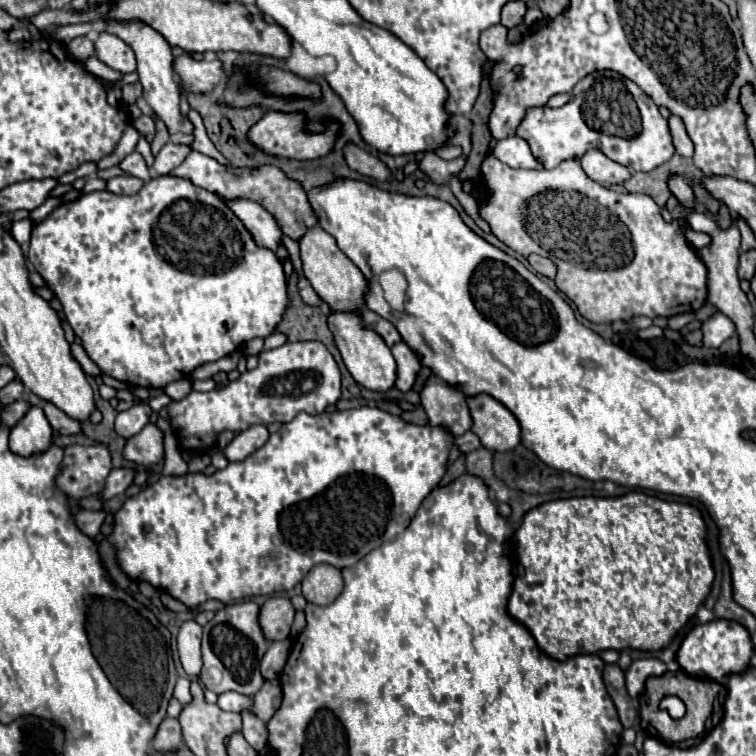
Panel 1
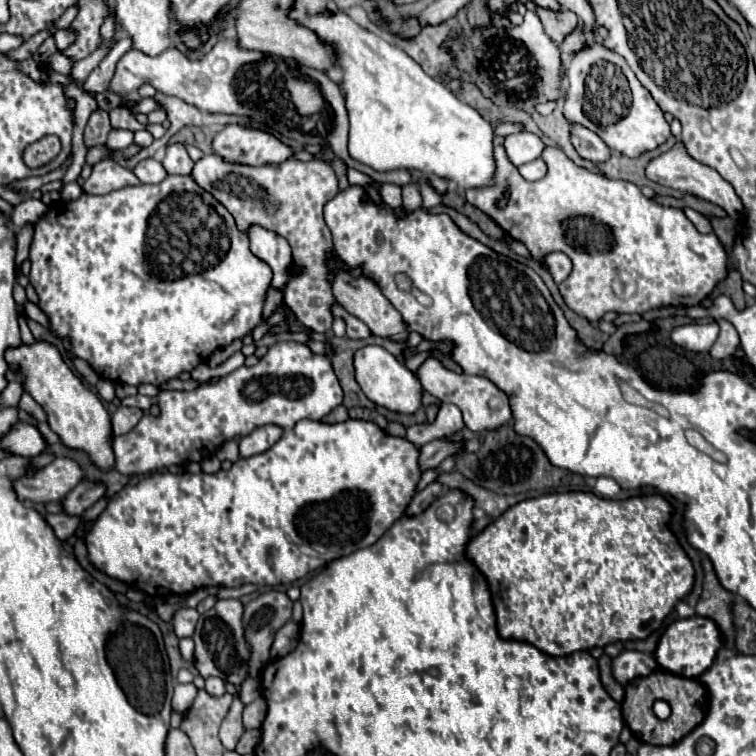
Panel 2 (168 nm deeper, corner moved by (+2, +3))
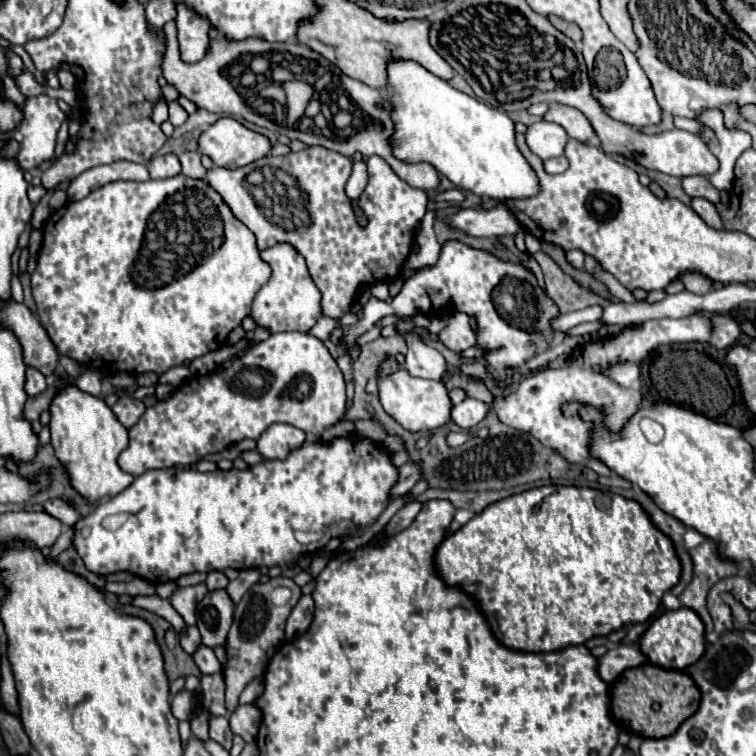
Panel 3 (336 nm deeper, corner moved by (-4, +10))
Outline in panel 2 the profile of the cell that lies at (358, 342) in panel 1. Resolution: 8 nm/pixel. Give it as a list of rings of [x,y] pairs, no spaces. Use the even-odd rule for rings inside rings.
[[[366,345],[354,353],[354,369],[356,369],[356,381],[366,393],[370,401],[376,405],[382,405],[386,409],[398,411],[398,413],[414,413],[420,407],[422,397],[422,385],[410,369],[400,363],[392,353],[388,353],[384,347],[378,345]]]

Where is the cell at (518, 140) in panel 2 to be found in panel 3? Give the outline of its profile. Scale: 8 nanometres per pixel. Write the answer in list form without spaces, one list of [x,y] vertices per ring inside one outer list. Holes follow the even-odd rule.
[[[540,120],[532,126],[528,126],[526,142],[534,154],[538,154],[542,160],[548,160],[548,158],[564,154],[568,134],[560,124]]]

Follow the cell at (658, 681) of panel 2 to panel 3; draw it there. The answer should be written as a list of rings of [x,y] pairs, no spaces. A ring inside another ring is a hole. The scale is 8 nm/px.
[[[644,664],[626,670],[610,688],[610,698],[610,712],[624,728],[636,732],[642,738],[666,738],[698,710],[700,690],[686,672]]]

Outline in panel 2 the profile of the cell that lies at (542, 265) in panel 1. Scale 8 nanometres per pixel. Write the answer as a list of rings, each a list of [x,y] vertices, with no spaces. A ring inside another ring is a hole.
[[[550,253],[550,255],[546,255],[544,257],[544,265],[546,265],[548,273],[552,275],[552,279],[556,283],[562,283],[572,271],[572,261],[564,253]]]

